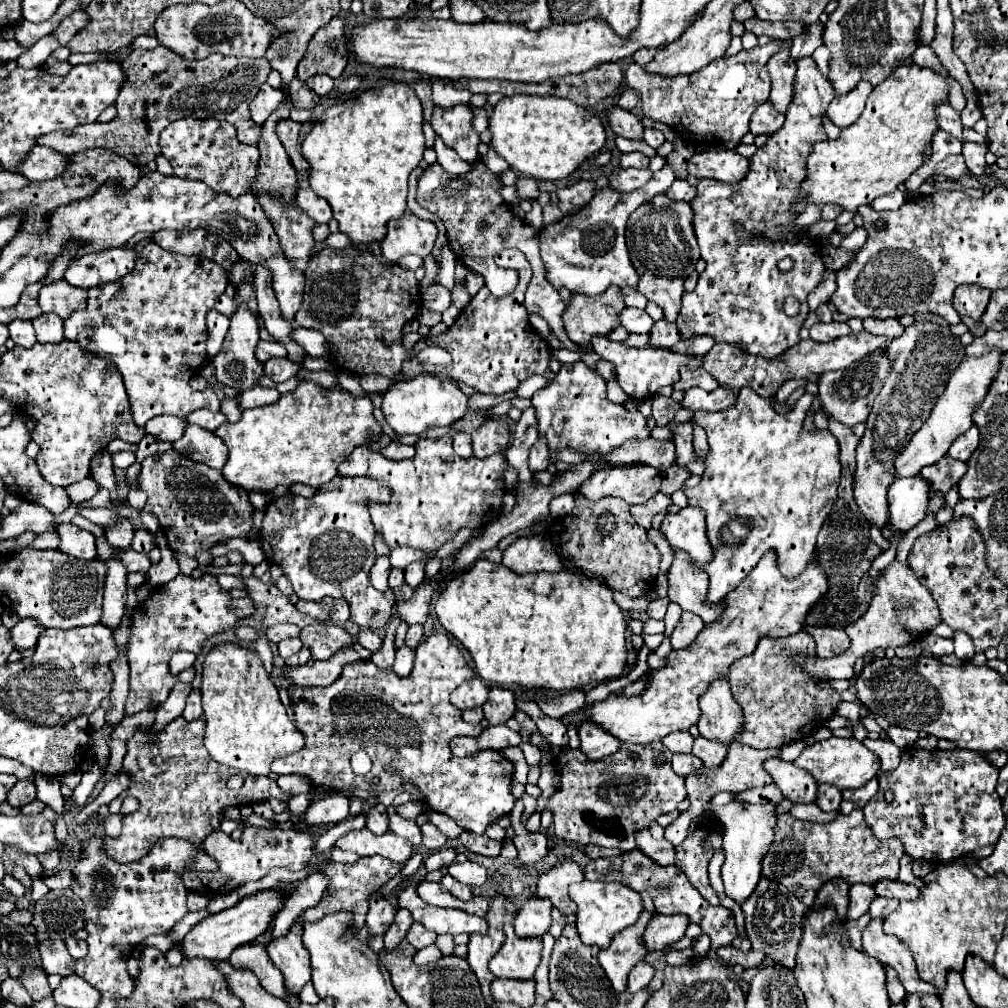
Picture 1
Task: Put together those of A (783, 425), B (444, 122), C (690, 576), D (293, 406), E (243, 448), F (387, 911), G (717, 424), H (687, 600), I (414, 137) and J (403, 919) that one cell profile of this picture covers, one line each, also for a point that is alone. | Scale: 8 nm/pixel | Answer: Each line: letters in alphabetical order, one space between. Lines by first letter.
A G
B
C H
D E
F
I
J

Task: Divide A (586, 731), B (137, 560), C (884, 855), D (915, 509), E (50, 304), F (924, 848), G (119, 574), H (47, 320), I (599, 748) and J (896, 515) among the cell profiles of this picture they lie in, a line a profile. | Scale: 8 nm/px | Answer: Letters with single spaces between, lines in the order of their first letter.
A I
B
C
D J
E
F
G
H

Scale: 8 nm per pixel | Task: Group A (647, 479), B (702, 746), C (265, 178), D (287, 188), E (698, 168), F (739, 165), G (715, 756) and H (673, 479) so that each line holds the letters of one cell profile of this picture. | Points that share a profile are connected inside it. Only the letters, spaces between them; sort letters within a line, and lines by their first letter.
A
B G
C D
E F
H

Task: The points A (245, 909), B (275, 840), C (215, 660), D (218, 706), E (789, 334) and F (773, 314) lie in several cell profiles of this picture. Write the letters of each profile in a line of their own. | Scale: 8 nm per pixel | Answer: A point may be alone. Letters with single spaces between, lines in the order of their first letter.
A
B
C D
E F

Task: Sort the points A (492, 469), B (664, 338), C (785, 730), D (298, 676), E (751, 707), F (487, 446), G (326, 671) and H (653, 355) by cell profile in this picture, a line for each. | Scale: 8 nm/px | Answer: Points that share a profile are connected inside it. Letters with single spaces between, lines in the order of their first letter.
A
B
C E
D G
F
H

